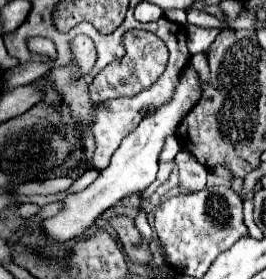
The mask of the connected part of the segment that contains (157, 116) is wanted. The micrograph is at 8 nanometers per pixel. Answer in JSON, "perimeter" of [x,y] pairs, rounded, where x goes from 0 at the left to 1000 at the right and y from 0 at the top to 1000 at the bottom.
{"perimeter":[[[711,226],[680,254],[680,283],[673,283],[673,305],[650,326],[650,348],[620,376],[590,384],[575,405],[538,419],[538,434],[515,448],[515,462],[462,498],[462,513],[447,520],[447,534],[417,563],[410,599],[387,606],[372,620],[372,634],[327,677],[244,706],[244,720],[237,720],[244,749],[207,778],[169,785],[169,799],[162,799],[169,835],[184,849],[199,849],[207,864],[222,864],[222,871],[305,849],[320,835],[320,821],[342,814],[357,799],[357,785],[395,749],[425,742],[440,720],[455,720],[462,706],[477,706],[492,692],[538,692],[583,649],[590,577],[598,577],[598,548],[613,541],[620,498],[635,484],[658,484],[658,470],[680,448],[688,419],[733,384],[733,369],[748,355],[756,355],[756,290],[748,290],[748,269],[741,269],[733,240]]]}

